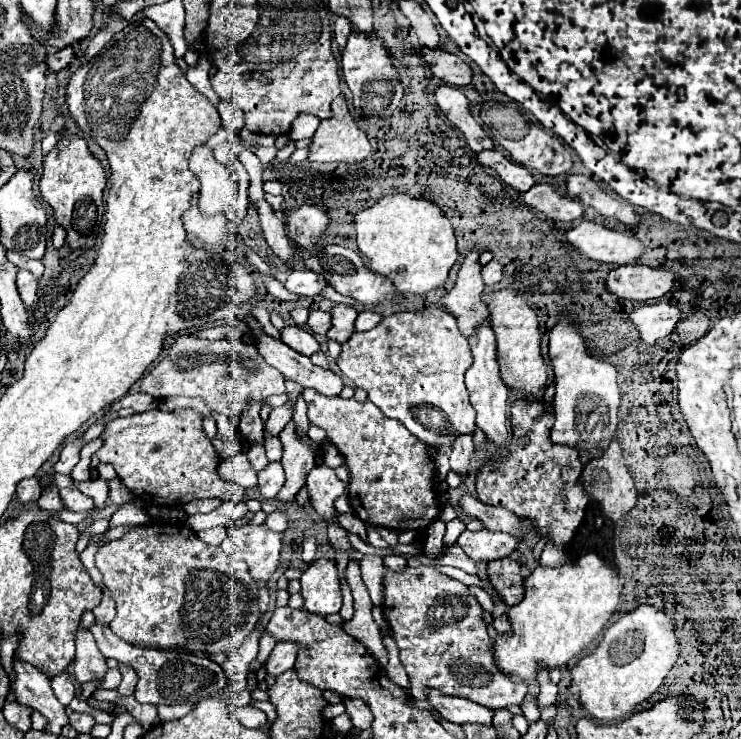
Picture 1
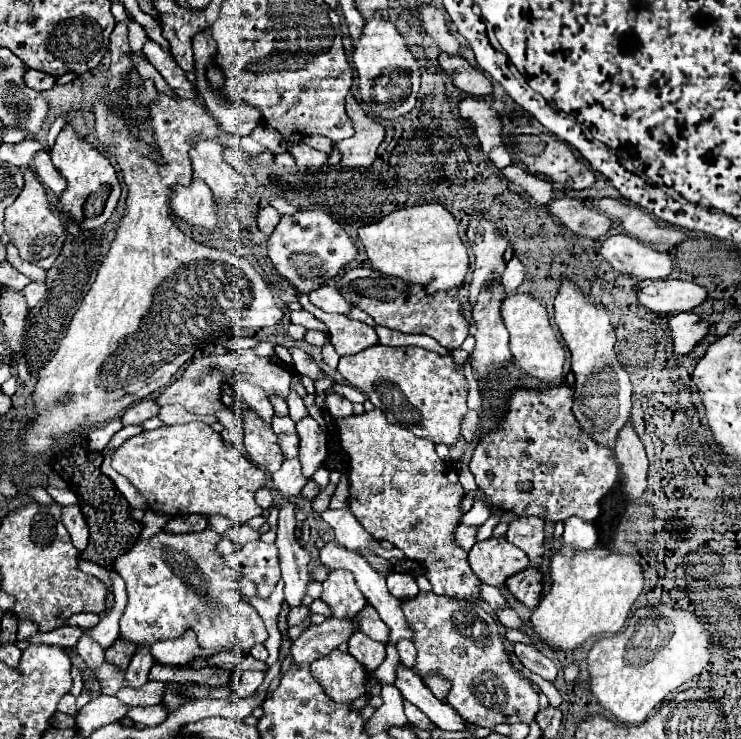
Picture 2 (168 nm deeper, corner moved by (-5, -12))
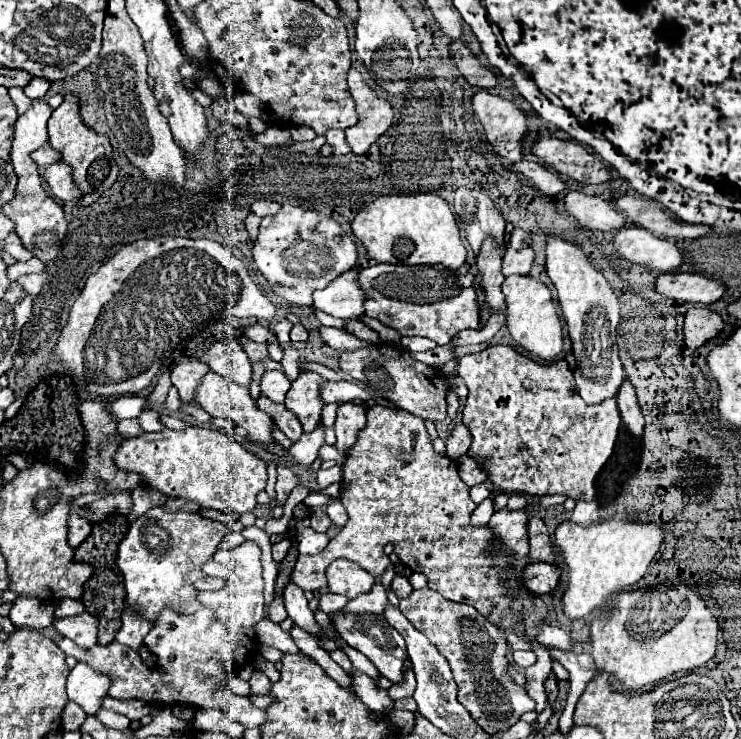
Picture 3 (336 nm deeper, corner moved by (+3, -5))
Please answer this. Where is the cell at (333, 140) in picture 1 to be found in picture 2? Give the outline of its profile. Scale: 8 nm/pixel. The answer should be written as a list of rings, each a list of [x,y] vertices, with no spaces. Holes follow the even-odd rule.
[[[346,102],[346,112],[356,134],[334,142],[334,148],[340,152],[340,164],[350,168],[368,168],[376,160],[376,150],[384,138],[384,128],[368,118],[358,102]]]

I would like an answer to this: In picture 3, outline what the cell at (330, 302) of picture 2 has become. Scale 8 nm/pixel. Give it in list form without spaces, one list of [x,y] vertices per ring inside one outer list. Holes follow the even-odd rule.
[[[340,275],[326,289],[314,293],[314,309],[340,319],[356,319],[364,315],[366,299],[358,277]]]

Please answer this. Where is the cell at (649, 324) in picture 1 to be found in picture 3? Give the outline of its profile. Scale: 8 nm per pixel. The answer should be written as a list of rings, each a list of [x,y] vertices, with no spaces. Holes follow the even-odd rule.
[[[694,307],[684,315],[684,343],[690,349],[702,347],[706,341],[718,337],[722,329],[722,317],[708,307]]]

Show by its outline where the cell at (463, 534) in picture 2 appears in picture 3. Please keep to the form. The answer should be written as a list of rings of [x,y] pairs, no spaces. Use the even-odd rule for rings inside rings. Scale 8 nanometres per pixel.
[[[488,497],[488,499],[482,501],[482,503],[476,507],[476,511],[472,513],[472,525],[476,525],[476,527],[488,525],[492,513],[494,513],[494,499]]]

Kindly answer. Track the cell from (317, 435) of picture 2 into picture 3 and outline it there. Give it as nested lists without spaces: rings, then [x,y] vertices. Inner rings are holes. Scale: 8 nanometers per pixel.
[[[302,371],[298,379],[292,383],[290,391],[286,393],[286,407],[298,415],[304,427],[304,433],[314,431],[320,421],[322,407],[324,407],[320,389],[324,383],[326,379],[322,375],[312,373],[312,371]]]

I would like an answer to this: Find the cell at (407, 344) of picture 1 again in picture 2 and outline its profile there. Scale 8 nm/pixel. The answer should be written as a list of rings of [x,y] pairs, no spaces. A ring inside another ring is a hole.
[[[376,344],[340,358],[338,372],[346,384],[364,392],[366,398],[386,414],[388,422],[408,428],[414,436],[428,438],[434,444],[452,446],[460,438],[460,428],[468,412],[468,380],[464,366],[458,366],[452,354],[440,356],[438,352],[418,346],[392,348]]]

